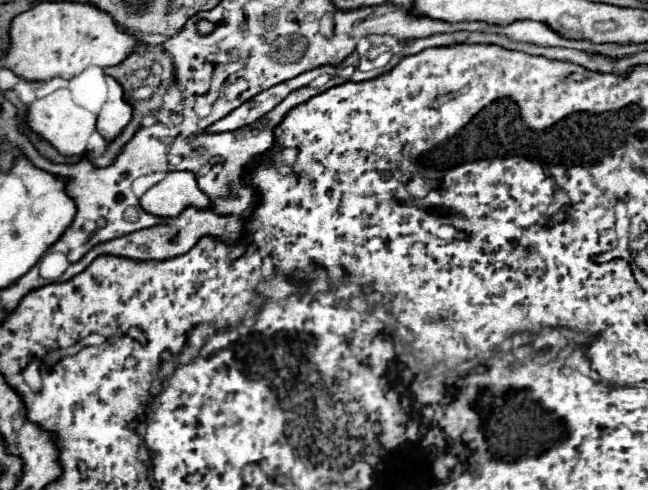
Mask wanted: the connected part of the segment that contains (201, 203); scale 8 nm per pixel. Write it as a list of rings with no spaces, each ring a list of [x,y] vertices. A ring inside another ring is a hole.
[[[171,171],[143,194],[140,205],[158,217],[177,217],[187,207],[209,207],[209,197],[198,188],[192,173]]]

